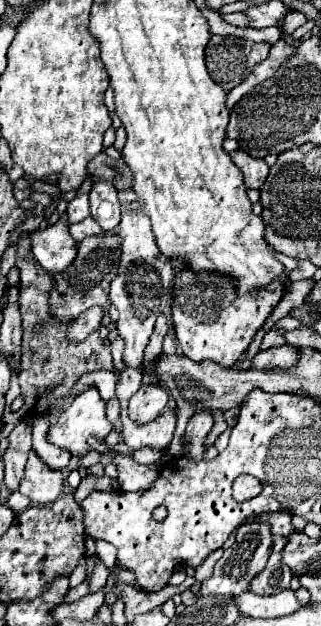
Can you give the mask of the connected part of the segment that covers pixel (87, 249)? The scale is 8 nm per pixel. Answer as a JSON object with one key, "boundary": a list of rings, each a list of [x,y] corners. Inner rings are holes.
{"boundary":[[[85,237],[79,247],[73,263],[63,271],[51,275],[55,281],[53,291],[49,291],[49,315],[55,317],[61,323],[73,323],[81,313],[85,313],[89,307],[101,307],[103,311],[109,311],[109,285],[113,277],[117,275],[119,267],[119,255],[121,255],[121,239],[119,237]]]}

